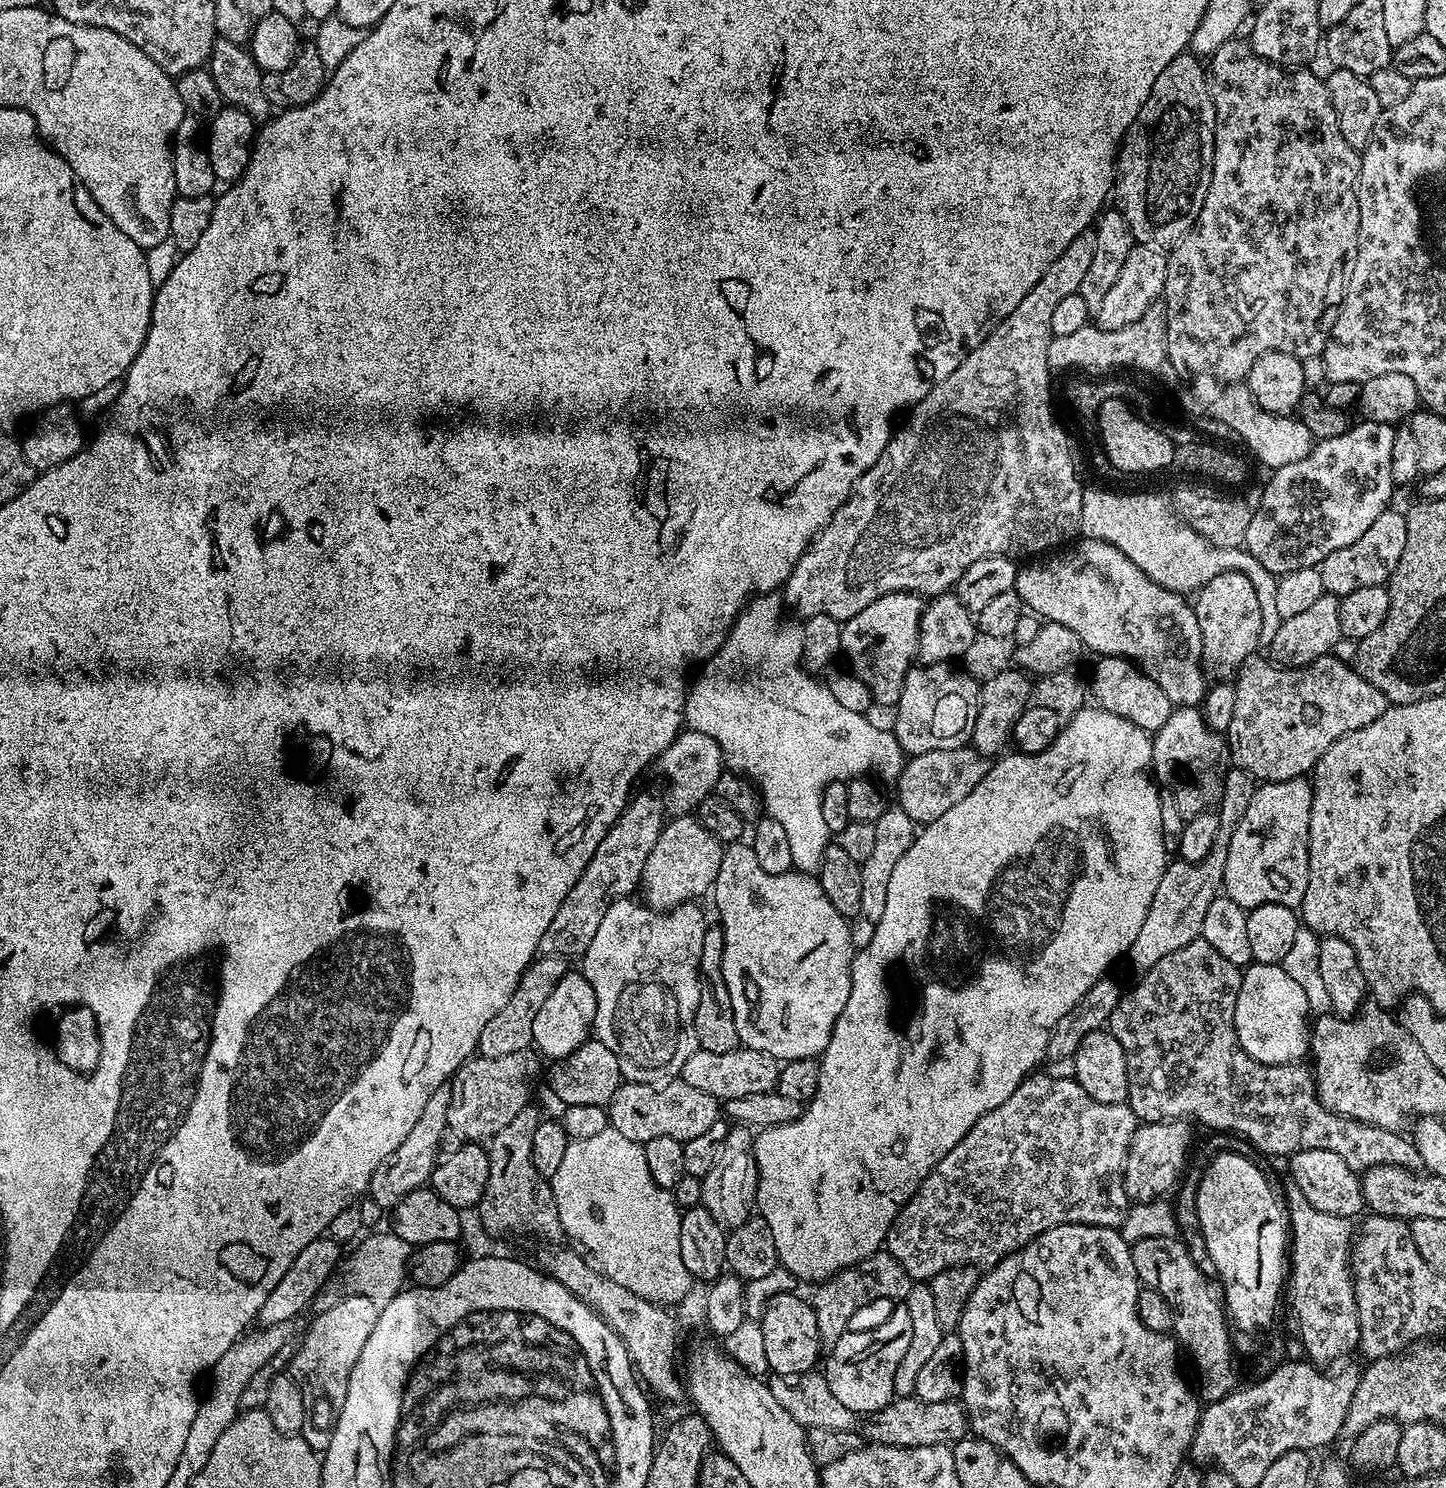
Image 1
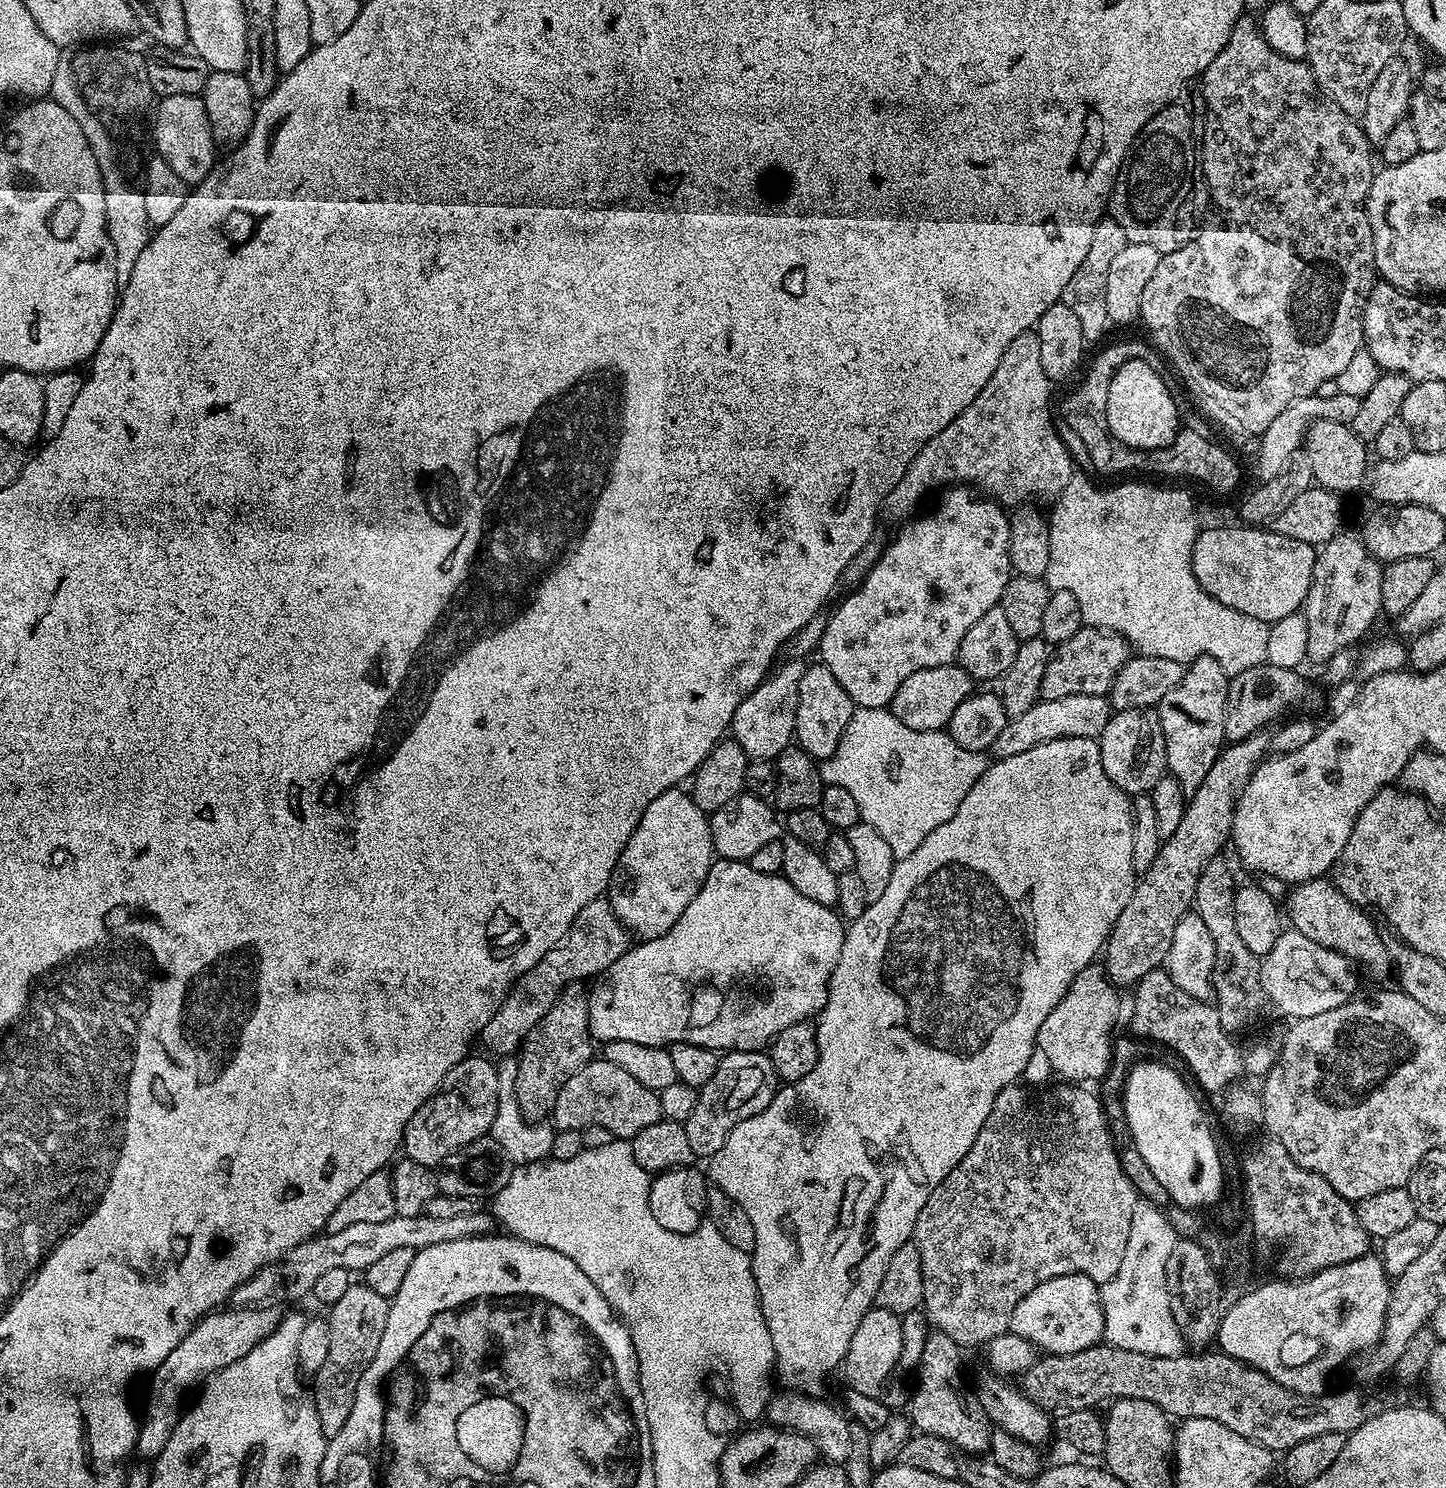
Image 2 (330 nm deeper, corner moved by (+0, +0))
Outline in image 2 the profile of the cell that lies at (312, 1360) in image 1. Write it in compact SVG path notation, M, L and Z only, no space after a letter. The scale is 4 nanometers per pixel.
M353 1282L350 1290L330 1305L332 1313L326 1316L330 1326L330 1354L326 1354L317 1390L312 1393L325 1438L338 1434L338 1430L346 1426L346 1418L350 1418L358 1382L374 1354L378 1354L378 1342L382 1342L382 1330L386 1330L389 1303L389 1297L370 1290L363 1282Z

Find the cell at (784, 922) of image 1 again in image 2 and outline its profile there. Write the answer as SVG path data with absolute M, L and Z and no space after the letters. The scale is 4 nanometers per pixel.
M717 859L708 872L706 882L698 890L698 894L694 894L694 902L690 902L690 906L682 910L682 918L678 918L678 922L674 922L674 926L670 926L666 934L653 940L633 943L628 951L622 954L622 958L614 961L607 973L601 975L591 985L588 993L588 1009L593 1037L600 1042L621 1040L642 1042L648 1046L693 1044L724 1052L759 1052L767 1049L772 1039L782 1030L786 1030L786 1026L815 1017L826 1006L828 983L834 974L834 966L838 966L838 958L842 954L845 931L845 921L838 915L835 907L812 902L810 898L800 894L785 876L762 874L743 860Z

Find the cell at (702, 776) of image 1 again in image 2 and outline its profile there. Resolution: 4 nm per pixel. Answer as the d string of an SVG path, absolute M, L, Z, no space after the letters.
M791 658L780 669L765 676L761 684L734 710L730 725L731 739L737 740L742 750L754 760L775 761L783 748L793 743L798 714L798 686L806 667L800 658Z

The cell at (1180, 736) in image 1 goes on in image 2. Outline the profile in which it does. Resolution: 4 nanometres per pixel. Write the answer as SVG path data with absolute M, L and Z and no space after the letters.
M1224 858L1209 860L1204 865L1202 874L1198 874L1198 890L1194 901L1194 910L1214 942L1214 974L1212 975L1212 990L1214 1006L1220 1015L1220 1021L1230 1034L1244 1032L1252 1028L1260 1020L1264 1007L1269 1007L1270 1001L1266 990L1262 986L1260 977L1261 957L1254 954L1254 950L1246 947L1238 934L1238 925L1234 919L1234 898L1238 887L1238 879L1232 873L1230 865Z

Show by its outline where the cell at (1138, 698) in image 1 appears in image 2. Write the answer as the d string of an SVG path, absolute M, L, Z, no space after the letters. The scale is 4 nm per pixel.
M1122 708L1113 711L1110 722L1106 722L1106 730L1098 737L1102 770L1106 770L1106 778L1114 782L1123 792L1129 794L1148 794L1161 776L1165 775L1168 759L1166 758L1166 742L1162 734L1162 722L1156 708Z

